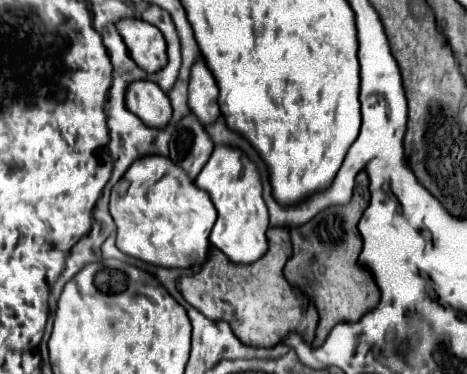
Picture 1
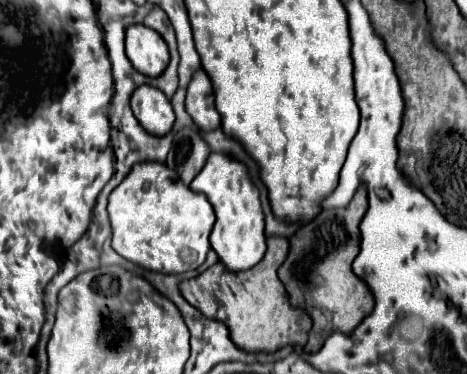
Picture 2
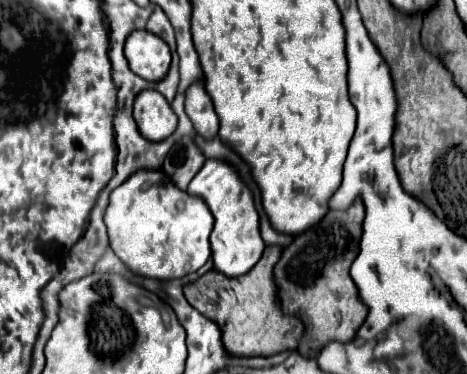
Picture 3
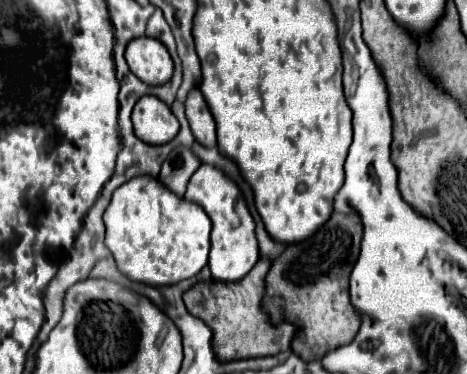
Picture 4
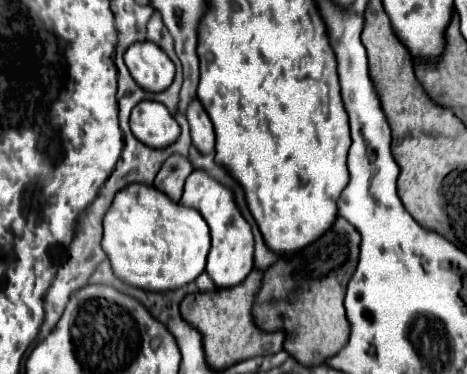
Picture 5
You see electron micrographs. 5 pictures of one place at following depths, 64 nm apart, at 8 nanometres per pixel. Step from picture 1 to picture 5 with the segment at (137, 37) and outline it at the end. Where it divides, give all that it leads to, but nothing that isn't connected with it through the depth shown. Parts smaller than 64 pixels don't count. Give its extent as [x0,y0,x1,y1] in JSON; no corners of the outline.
[124,40,174,92]

